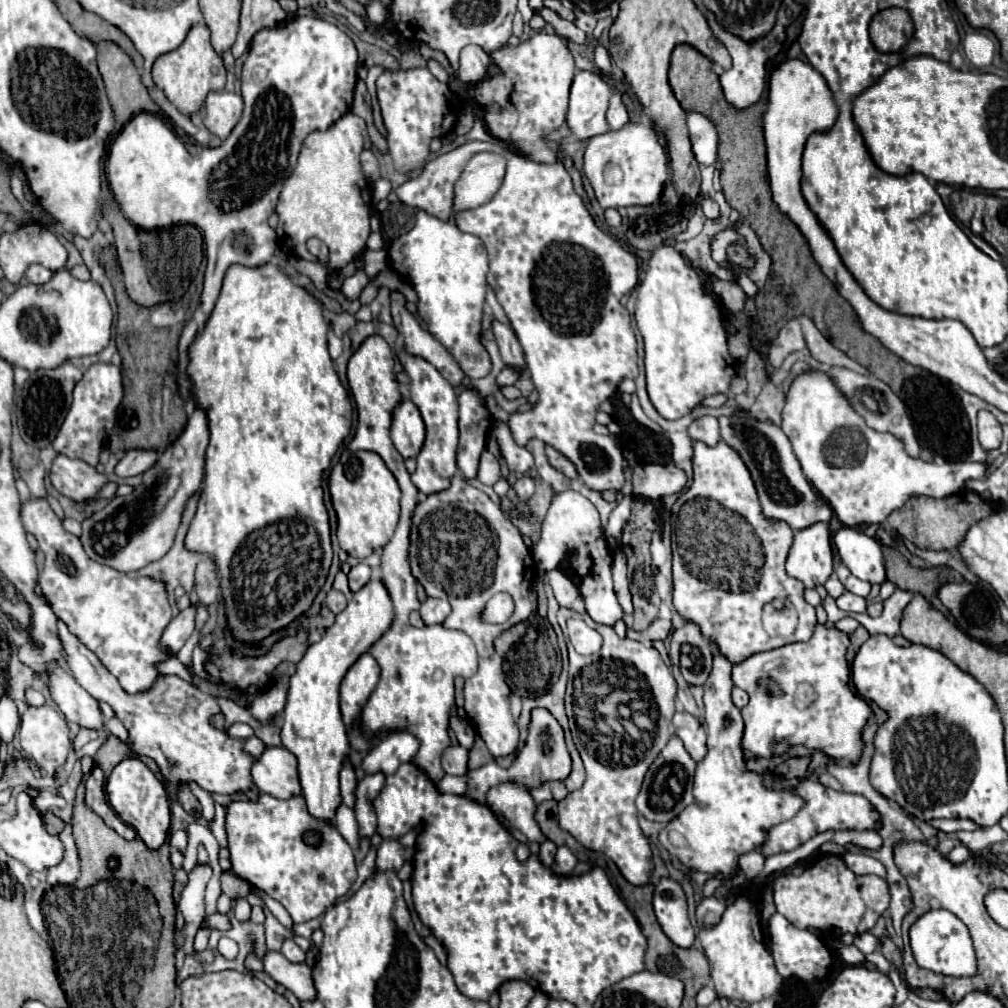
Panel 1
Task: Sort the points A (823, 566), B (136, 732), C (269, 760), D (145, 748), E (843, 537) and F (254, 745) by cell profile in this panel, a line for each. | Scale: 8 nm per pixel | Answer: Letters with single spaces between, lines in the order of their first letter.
A
B D
C
E
F

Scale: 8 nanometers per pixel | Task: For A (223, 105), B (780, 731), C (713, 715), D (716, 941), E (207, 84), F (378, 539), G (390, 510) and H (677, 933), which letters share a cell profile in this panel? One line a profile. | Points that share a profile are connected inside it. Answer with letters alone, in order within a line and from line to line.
A
B
C
D
E
F G
H

